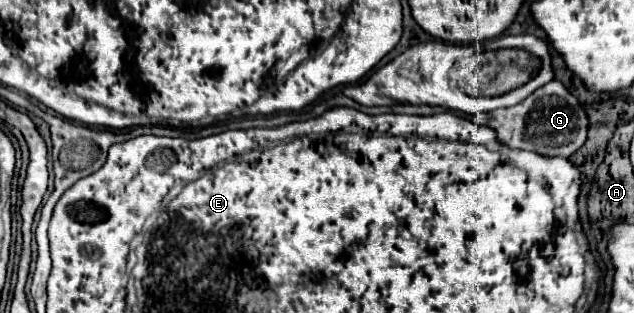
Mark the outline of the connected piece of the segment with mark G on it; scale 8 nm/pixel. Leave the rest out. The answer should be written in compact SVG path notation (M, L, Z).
M559 80L545 84L543 88L535 90L525 102L513 108L499 108L499 112L487 114L491 120L489 124L497 124L497 134L509 134L501 138L501 142L509 148L531 150L543 156L565 156L569 158L575 154L587 140L589 120L585 114L585 106L573 96Z

